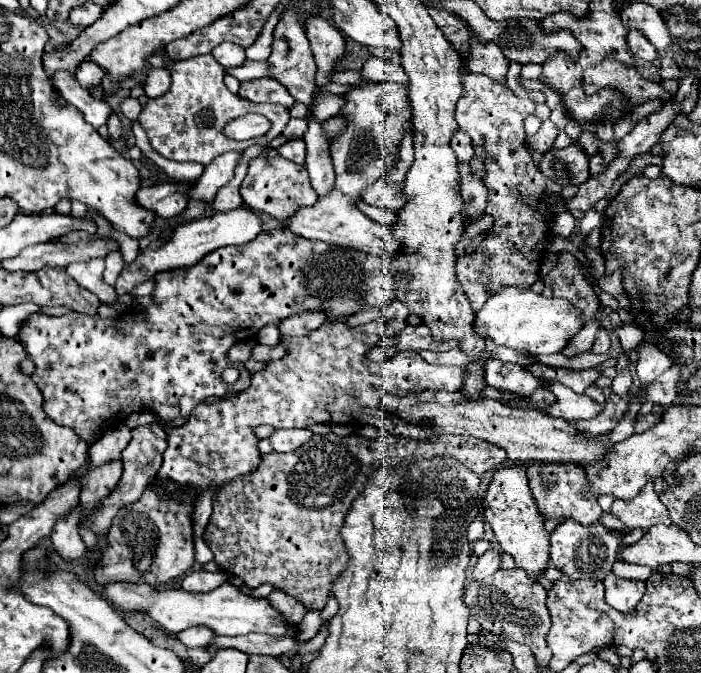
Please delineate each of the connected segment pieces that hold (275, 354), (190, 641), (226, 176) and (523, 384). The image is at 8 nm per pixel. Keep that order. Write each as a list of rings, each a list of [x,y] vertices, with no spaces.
[[[253,344],[251,348],[251,358],[259,360],[259,362],[269,362],[269,360],[277,360],[279,356],[283,356],[285,350],[277,346],[263,346],[263,344]]]
[[[191,626],[183,632],[177,634],[177,638],[187,646],[187,648],[203,648],[203,650],[209,650],[215,642],[215,632],[209,630],[207,626]]]
[[[227,152],[227,154],[221,154],[217,160],[213,160],[213,164],[205,166],[205,172],[189,190],[189,200],[211,204],[217,190],[233,180],[233,170],[237,168],[239,162],[241,162],[239,152]]]
[[[489,360],[485,366],[485,380],[489,380],[489,386],[497,390],[513,392],[519,396],[529,396],[537,390],[537,384],[541,384],[541,380],[531,376],[523,366],[505,364],[499,360]]]

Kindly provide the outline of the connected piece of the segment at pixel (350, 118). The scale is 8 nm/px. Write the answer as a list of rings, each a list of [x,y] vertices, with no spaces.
[[[359,82],[345,96],[345,104],[339,116],[345,116],[345,130],[331,144],[331,158],[335,164],[335,190],[319,198],[313,208],[303,208],[289,222],[289,230],[307,240],[321,240],[335,246],[355,248],[371,256],[381,256],[385,260],[397,254],[397,240],[387,226],[373,222],[373,218],[361,214],[357,202],[361,200],[361,192],[375,184],[383,174],[393,170],[399,164],[399,146],[405,134],[409,134],[413,108],[407,96],[407,86],[393,82]]]

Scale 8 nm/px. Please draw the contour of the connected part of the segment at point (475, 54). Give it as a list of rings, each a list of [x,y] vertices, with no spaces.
[[[475,34],[469,36],[469,48],[463,56],[467,72],[481,72],[489,76],[493,82],[505,84],[505,74],[509,68],[509,60],[503,56],[495,42],[481,42]]]

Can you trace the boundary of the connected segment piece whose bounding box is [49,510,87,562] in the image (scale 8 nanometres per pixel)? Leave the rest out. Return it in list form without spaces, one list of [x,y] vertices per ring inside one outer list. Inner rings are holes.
[[[81,510],[73,512],[73,516],[69,516],[69,520],[57,520],[57,528],[53,528],[53,532],[49,536],[55,550],[59,552],[59,556],[65,562],[77,560],[87,552],[87,546],[77,532],[79,520],[81,520]]]

